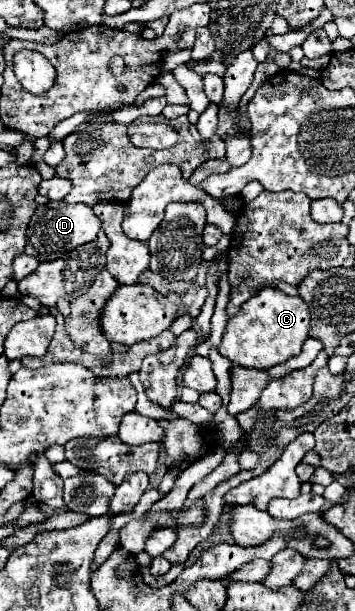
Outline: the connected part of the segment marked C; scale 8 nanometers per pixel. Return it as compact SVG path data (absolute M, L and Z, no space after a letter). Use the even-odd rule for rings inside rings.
M263 287L257 295L243 303L241 311L227 321L219 353L241 367L273 367L301 353L301 345L309 333L309 311L305 301L285 295L277 287Z

